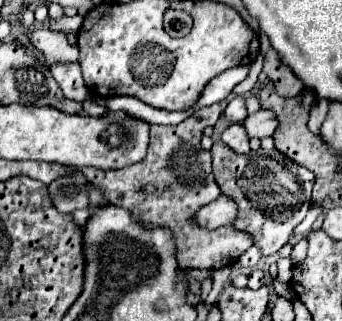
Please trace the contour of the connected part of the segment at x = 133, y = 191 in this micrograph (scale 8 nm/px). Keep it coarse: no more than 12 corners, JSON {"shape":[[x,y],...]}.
{"shape":[[220,104],[150,126],[148,154],[82,168],[146,230],[168,228],[180,268],[218,270],[250,236],[194,228],[220,196],[202,130]]}

